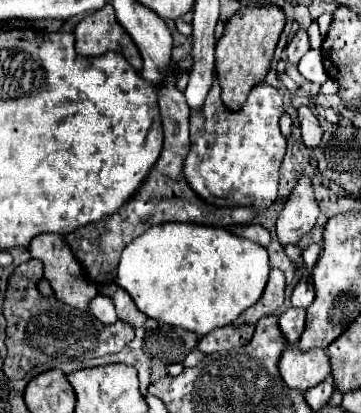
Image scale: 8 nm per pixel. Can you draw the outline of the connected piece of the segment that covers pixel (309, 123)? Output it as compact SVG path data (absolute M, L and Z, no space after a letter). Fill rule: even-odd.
M301 105L297 109L297 117L299 117L301 133L303 133L303 143L307 147L319 147L321 145L321 127L319 127L319 121L313 115L313 111L307 105Z

